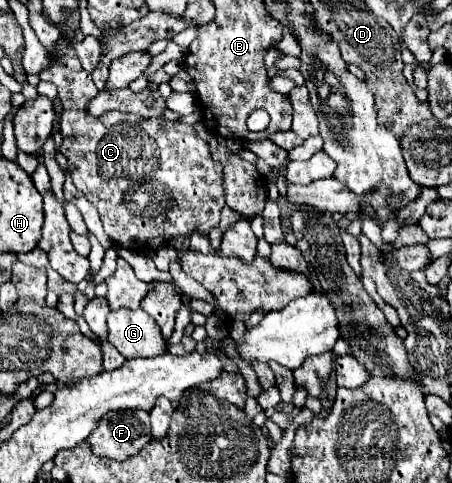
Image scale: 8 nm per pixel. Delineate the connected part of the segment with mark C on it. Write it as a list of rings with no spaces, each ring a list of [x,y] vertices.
[[[60,38],[52,56],[52,64],[48,70],[40,72],[40,78],[58,86],[58,98],[64,104],[60,120],[64,144],[60,146],[60,152],[68,158],[74,186],[82,190],[86,200],[98,208],[104,232],[114,244],[140,252],[152,252],[170,240],[192,236],[194,232],[208,236],[208,232],[218,226],[220,210],[224,208],[222,168],[210,158],[208,144],[196,136],[192,126],[182,122],[148,118],[146,124],[144,118],[122,112],[106,112],[100,118],[92,118],[86,112],[86,106],[98,94],[98,88],[94,86],[92,76],[82,68],[74,50],[70,50],[66,44],[68,40]]]

